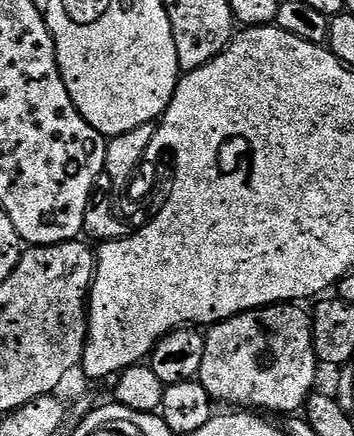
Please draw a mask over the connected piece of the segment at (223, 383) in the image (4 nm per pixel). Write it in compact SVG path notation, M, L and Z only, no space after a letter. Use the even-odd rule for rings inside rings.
M274 303L270 307L259 307L258 309L254 309L253 311L242 311L240 314L235 315L234 317L230 317L229 319L223 319L221 323L213 323L211 326L207 328L206 334L204 335L204 353L203 353L203 359L202 359L202 365L200 366L200 374L198 376L199 383L202 384L202 386L206 389L206 393L210 393L210 397L213 401L215 401L217 404L220 403L229 403L229 408L232 409L255 409L257 412L260 413L268 413L264 411L277 411L278 414L284 415L283 417L291 416L293 413L299 412L296 411L305 406L307 404L310 396L313 394L314 388L317 386L317 366L318 366L318 360L316 358L316 347L312 344L312 317L311 314L306 310L303 311L303 306L300 305L293 305L292 303Z

